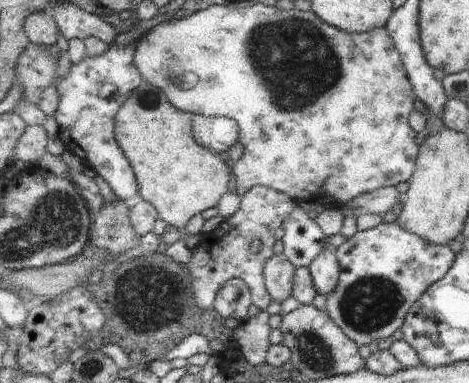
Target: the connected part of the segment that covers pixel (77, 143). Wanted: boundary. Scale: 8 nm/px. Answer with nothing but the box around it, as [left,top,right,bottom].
[54,43,146,202]

